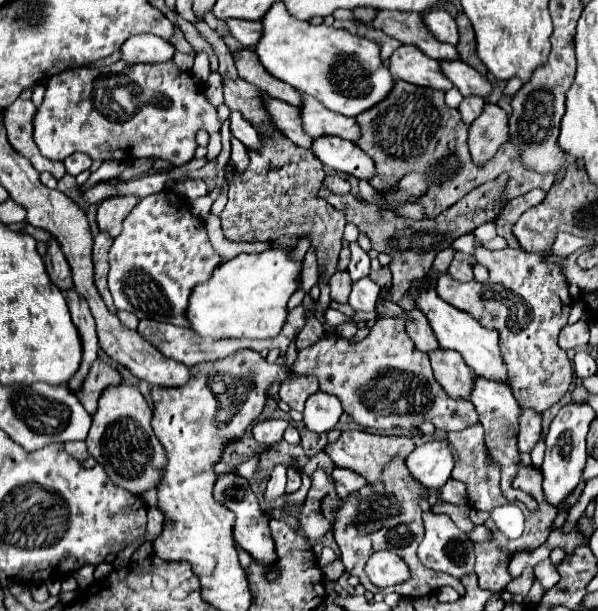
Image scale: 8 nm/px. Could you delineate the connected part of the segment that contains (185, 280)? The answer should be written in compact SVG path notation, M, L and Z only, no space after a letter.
M158 192L142 198L126 216L122 234L110 248L108 286L118 310L128 310L138 318L190 326L186 318L188 298L220 262L222 258L210 246L204 222L190 214L188 204L178 194Z

